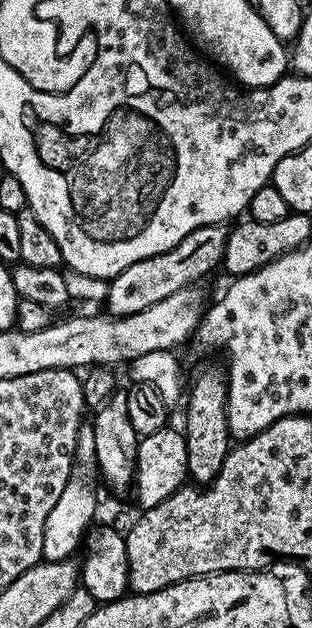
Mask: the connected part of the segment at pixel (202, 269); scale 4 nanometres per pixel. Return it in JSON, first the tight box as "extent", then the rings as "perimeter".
{"extent":[104,224,228,318],"perimeter":[[[219,224],[200,226],[195,232],[183,236],[183,240],[179,240],[179,244],[175,244],[175,248],[151,256],[147,260],[139,260],[135,264],[131,264],[131,268],[123,268],[123,272],[119,272],[109,282],[109,294],[104,300],[104,305],[109,306],[108,313],[114,318],[131,316],[135,312],[143,312],[143,308],[151,308],[151,304],[159,304],[159,300],[167,300],[167,296],[186,289],[190,284],[197,284],[201,277],[220,265],[227,234],[228,231]]]}

